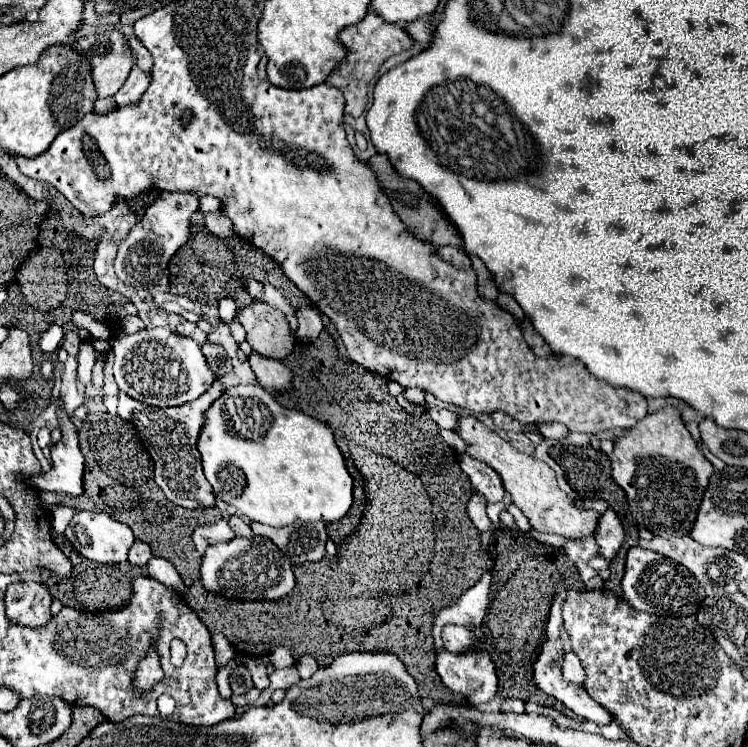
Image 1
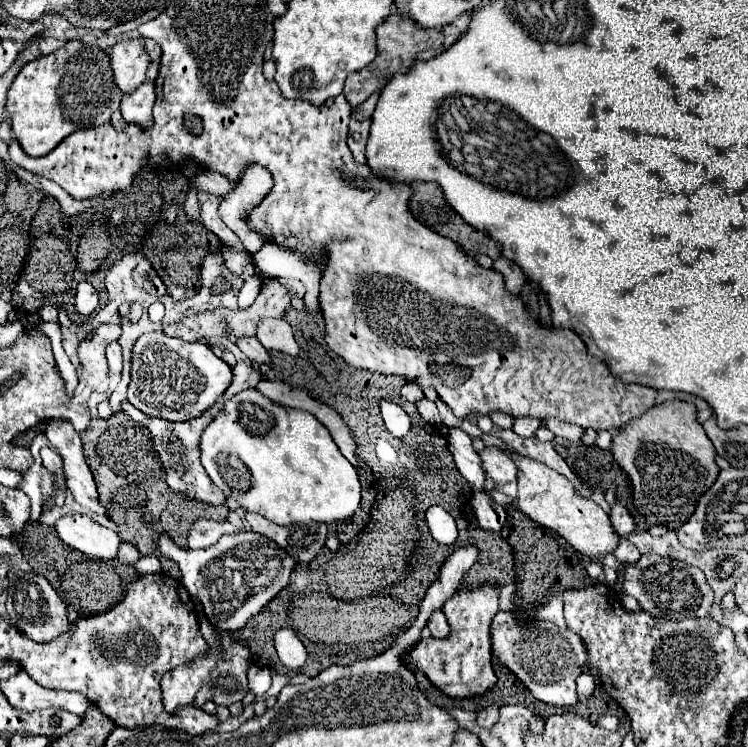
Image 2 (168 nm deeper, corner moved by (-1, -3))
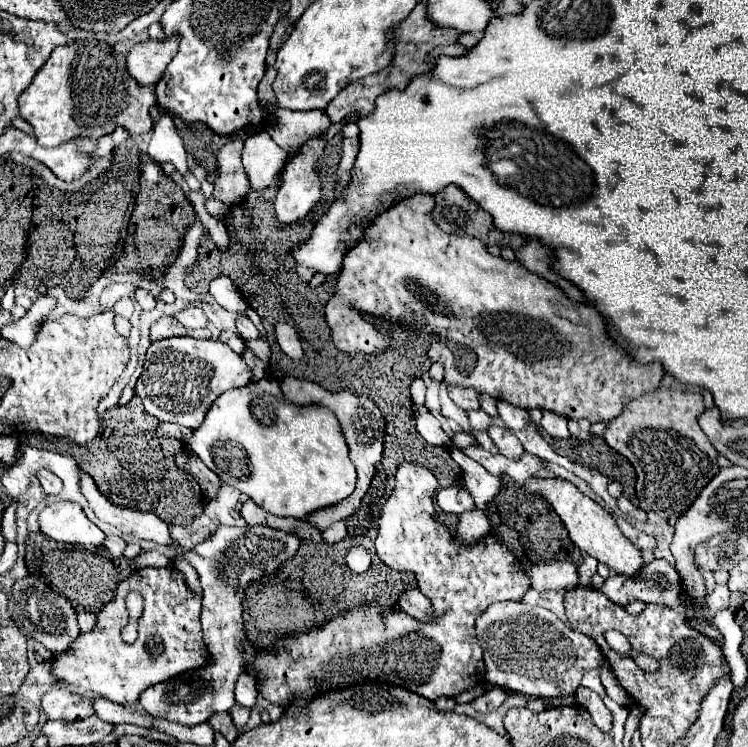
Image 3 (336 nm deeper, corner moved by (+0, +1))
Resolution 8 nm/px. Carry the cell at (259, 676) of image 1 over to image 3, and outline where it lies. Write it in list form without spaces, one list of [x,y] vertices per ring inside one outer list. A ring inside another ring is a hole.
[[[235,704],[229,712],[237,729],[240,730],[247,724],[250,717],[250,709]]]

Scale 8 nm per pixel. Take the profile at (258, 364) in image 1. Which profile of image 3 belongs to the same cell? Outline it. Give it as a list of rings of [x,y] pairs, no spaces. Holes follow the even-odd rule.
[[[247,316],[237,318],[237,330],[239,330],[239,334],[241,334],[245,340],[255,340],[255,338],[259,336],[259,330],[255,328],[255,324],[253,324]]]

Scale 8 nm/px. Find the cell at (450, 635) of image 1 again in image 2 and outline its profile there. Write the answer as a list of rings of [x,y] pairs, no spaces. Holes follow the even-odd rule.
[[[440,610],[434,612],[434,614],[430,616],[430,620],[428,620],[428,628],[430,628],[430,632],[432,632],[434,638],[442,638],[442,640],[446,640],[446,636],[450,636],[448,620],[446,620],[444,612],[440,612]]]

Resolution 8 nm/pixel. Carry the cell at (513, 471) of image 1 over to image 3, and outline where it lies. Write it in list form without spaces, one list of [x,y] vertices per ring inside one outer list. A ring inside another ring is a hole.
[[[527,478],[527,482],[531,480],[531,494],[539,494],[543,496],[553,510],[559,514],[559,518],[563,520],[569,538],[573,540],[573,544],[587,552],[589,556],[597,558],[599,564],[609,566],[611,570],[615,570],[617,574],[623,576],[639,576],[639,572],[643,570],[645,562],[641,558],[641,550],[623,536],[623,532],[619,530],[619,526],[615,524],[615,520],[597,504],[593,502],[589,496],[585,496],[583,492],[579,492],[571,482],[555,478],[555,480],[537,480],[537,478]]]

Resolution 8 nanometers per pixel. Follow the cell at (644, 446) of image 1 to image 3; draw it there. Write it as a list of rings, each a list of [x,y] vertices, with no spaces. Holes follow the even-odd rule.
[[[661,386],[625,404],[623,412],[613,422],[609,422],[603,438],[613,450],[623,454],[633,464],[637,472],[637,498],[639,498],[639,506],[645,512],[655,512],[661,518],[679,518],[693,504],[699,492],[719,472],[717,450],[713,448],[713,444],[697,424],[697,418],[703,410],[705,406],[701,394]]]

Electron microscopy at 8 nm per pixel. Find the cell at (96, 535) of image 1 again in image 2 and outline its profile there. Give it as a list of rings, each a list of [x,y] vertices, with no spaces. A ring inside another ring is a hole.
[[[68,514],[54,524],[58,536],[74,550],[96,560],[114,560],[120,538],[114,530],[98,524],[90,516]]]

